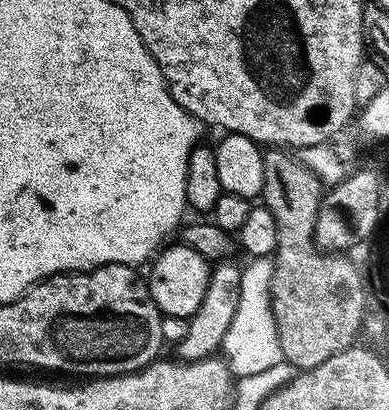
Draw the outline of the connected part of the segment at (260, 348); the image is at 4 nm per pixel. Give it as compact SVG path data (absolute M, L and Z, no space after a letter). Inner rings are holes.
M254 258L250 265L242 268L240 278L240 306L236 306L236 315L232 317L232 326L228 326L228 334L224 334L220 352L230 371L241 378L248 374L261 374L268 366L283 363L280 338L277 334L276 318L273 316L270 281L272 264L266 258Z

